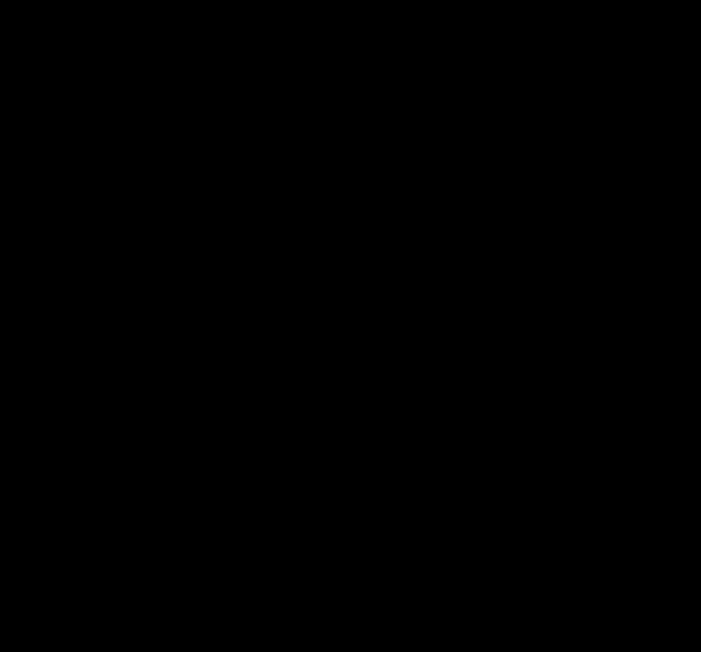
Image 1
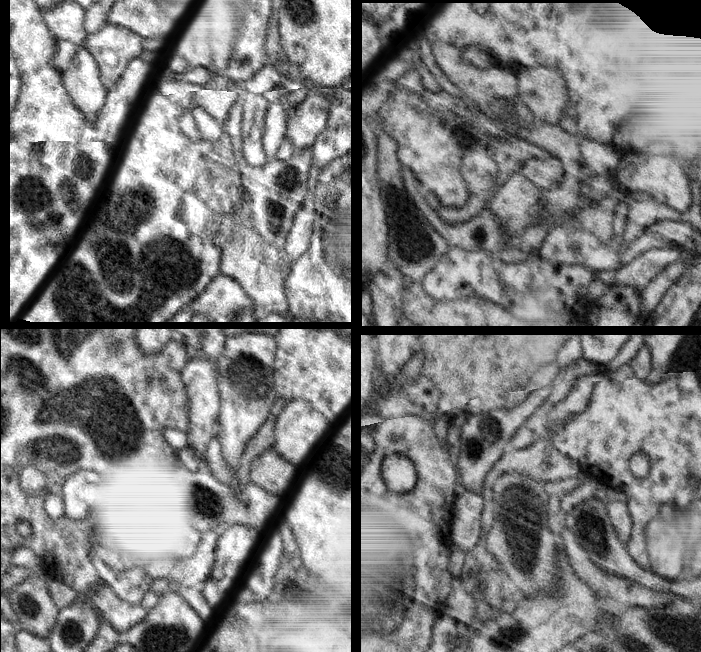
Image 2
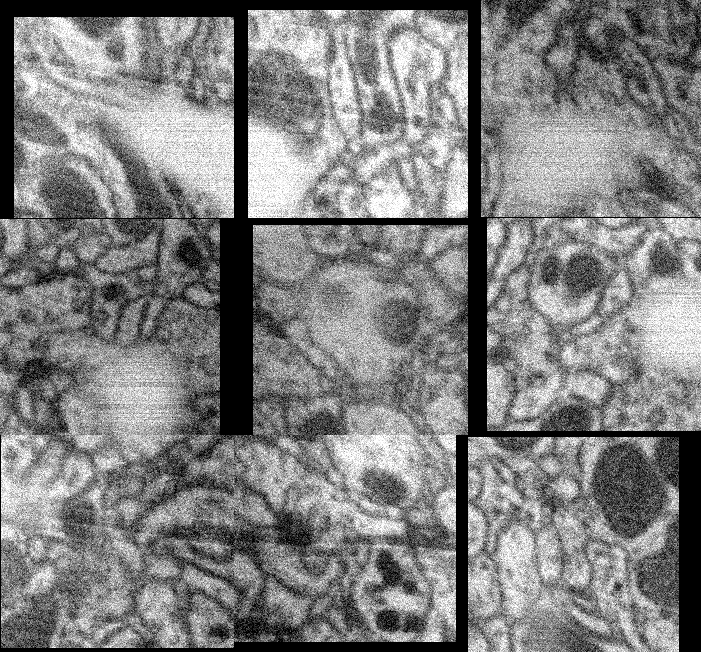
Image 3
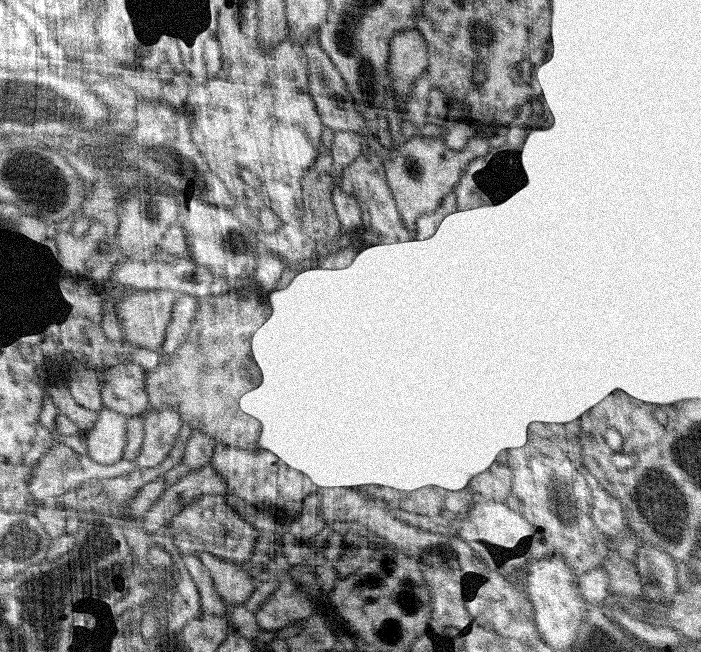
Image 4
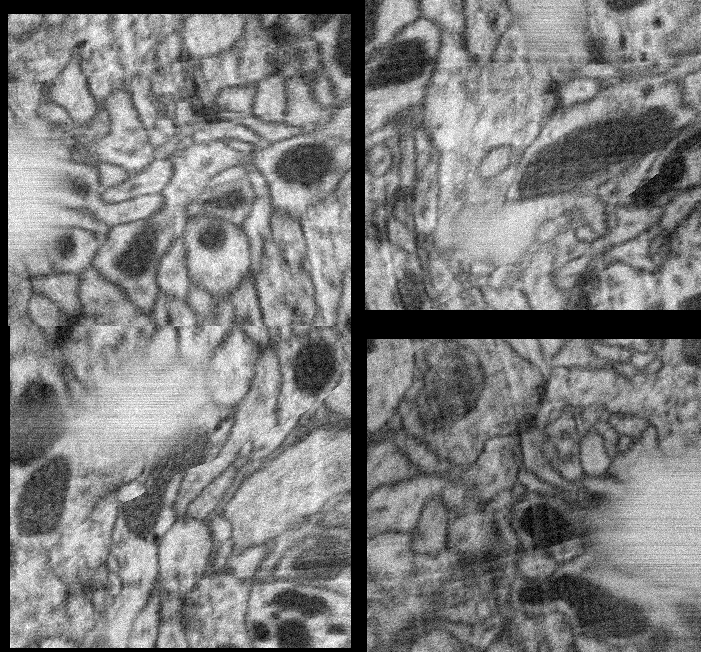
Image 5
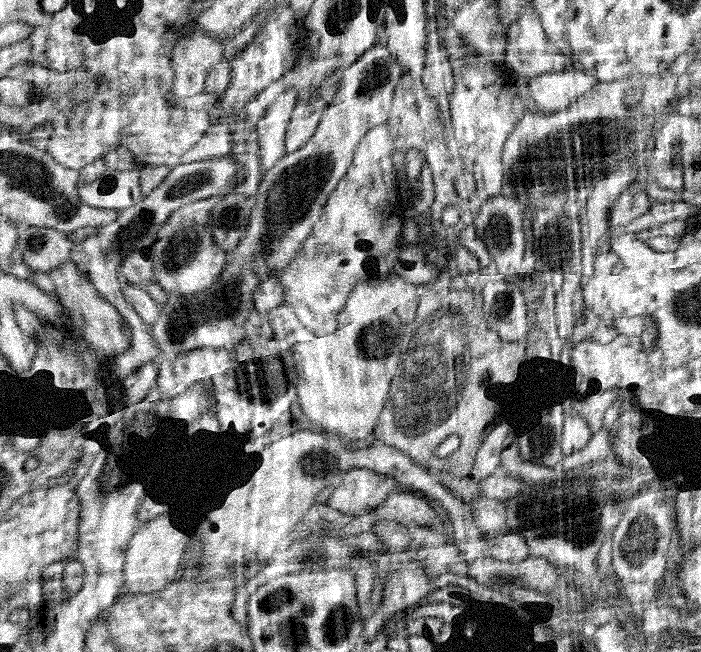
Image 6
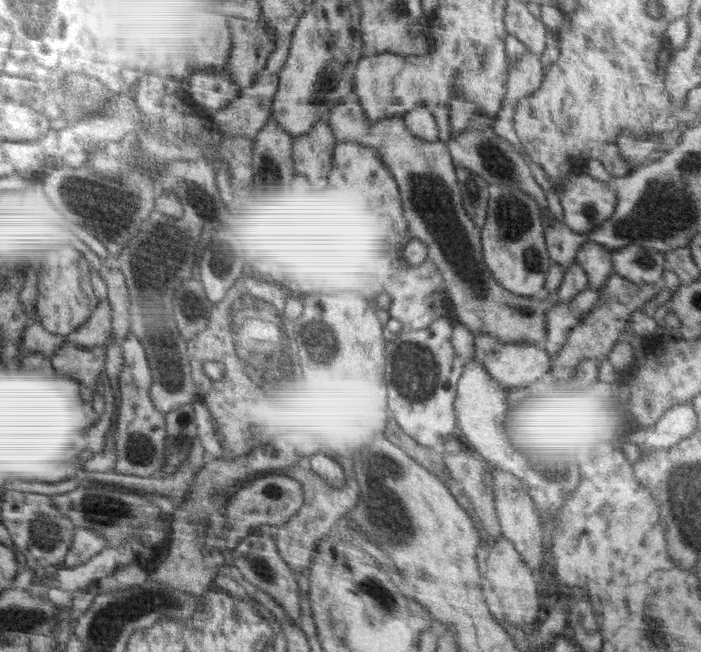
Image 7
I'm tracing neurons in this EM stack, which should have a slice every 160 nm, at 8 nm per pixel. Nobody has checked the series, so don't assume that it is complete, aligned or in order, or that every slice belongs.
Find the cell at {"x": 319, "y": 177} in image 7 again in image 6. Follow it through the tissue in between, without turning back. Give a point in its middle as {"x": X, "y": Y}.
{"x": 482, "y": 104}

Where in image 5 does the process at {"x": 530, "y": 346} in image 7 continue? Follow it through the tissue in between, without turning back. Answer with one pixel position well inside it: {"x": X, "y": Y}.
{"x": 228, "y": 378}

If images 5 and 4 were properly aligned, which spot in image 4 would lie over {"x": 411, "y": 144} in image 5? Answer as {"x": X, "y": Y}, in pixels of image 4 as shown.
{"x": 328, "y": 167}

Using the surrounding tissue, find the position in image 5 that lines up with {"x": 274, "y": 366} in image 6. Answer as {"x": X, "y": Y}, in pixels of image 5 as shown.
{"x": 324, "y": 345}

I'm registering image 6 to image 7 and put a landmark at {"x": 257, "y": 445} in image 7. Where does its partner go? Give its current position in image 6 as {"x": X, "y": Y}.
{"x": 439, "y": 465}

